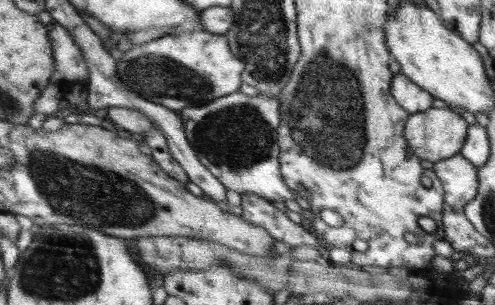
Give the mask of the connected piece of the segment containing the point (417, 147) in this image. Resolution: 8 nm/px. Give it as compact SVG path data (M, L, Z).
M448 106L424 110L412 114L404 128L404 137L408 145L415 151L419 158L425 158L433 163L443 161L449 157L455 157L464 148L464 142L468 136L468 124L463 116Z

